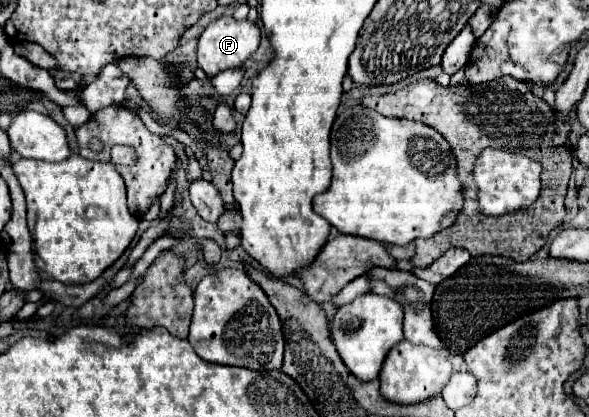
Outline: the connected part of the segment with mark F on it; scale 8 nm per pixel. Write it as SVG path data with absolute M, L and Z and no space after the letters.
M222 16L222 18L210 22L204 28L202 36L198 38L198 50L196 50L198 66L206 72L208 78L214 78L216 74L220 74L228 68L242 66L254 54L258 44L260 44L260 30L256 24L250 24L248 20L238 22L232 16Z

